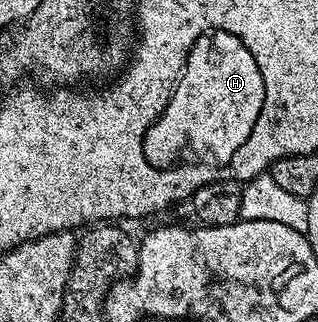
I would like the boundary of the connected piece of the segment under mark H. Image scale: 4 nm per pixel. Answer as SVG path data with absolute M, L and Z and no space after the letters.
M222 31L204 32L193 43L191 54L183 65L183 73L174 82L171 98L166 98L162 115L153 122L143 136L143 154L150 165L171 167L182 155L183 149L192 149L196 158L208 162L226 163L237 155L237 151L255 131L257 115L261 115L261 107L265 99L265 83L259 70L259 61L254 53L245 47L235 33Z

